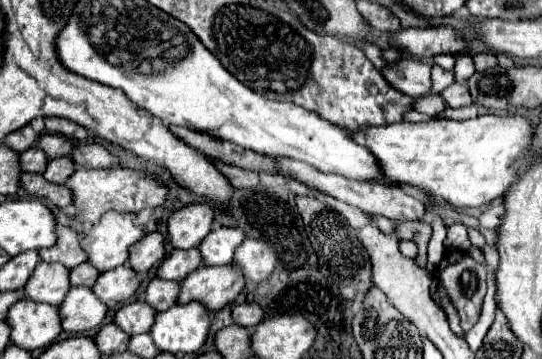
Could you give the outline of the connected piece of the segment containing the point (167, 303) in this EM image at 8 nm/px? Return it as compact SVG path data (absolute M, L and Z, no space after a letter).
M153 278L145 290L145 302L157 312L165 312L167 308L175 304L177 292L179 292L179 282L167 282L167 280Z

